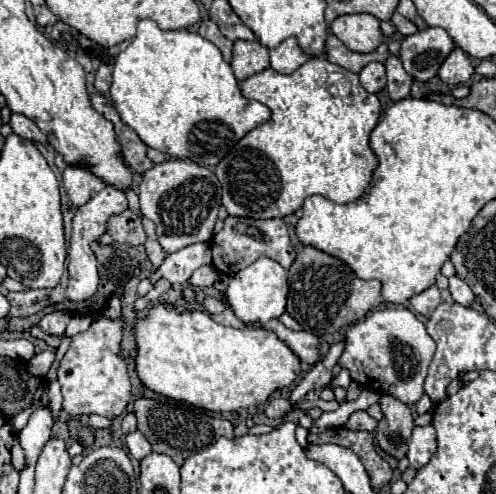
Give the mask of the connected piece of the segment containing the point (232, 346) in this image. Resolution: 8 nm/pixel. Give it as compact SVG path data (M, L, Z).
M164 301L150 307L148 315L134 319L132 333L138 345L136 373L140 381L158 395L174 401L184 401L200 409L226 413L242 407L256 407L266 403L266 399L276 389L294 383L294 379L300 375L300 359L276 337L276 333L254 327L246 327L244 331L224 327L202 311L180 311L176 303Z

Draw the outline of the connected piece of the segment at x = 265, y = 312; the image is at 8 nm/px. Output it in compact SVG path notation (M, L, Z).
M260 257L252 265L248 265L246 269L232 275L230 283L228 283L228 289L226 289L226 297L228 297L228 303L230 303L232 311L246 325L256 323L256 321L266 323L270 319L278 319L284 313L286 295L288 295L286 269L282 265L278 265L276 261L268 259L268 257Z

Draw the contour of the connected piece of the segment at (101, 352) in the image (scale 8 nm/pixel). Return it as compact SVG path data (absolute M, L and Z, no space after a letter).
M106 315L94 321L88 331L72 337L72 345L58 367L58 381L64 395L64 411L73 416L96 414L108 419L116 419L126 413L132 393L126 363L118 355L120 339L122 321L110 321Z

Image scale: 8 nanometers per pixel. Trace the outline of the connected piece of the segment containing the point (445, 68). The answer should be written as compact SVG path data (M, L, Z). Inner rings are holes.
M456 47L448 57L446 61L442 63L440 71L438 71L438 77L450 85L450 87L456 87L456 85L462 85L462 83L468 83L470 77L474 73L474 67L470 63L470 57L460 49Z

